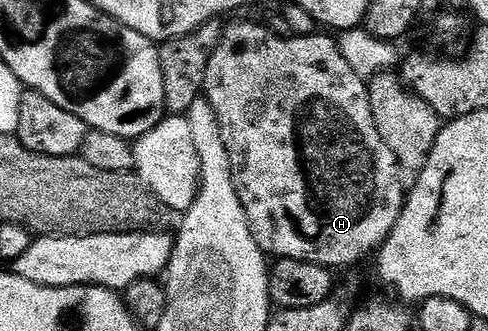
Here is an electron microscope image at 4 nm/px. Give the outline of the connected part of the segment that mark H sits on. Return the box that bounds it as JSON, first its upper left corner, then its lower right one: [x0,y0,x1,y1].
[204,20,404,268]

